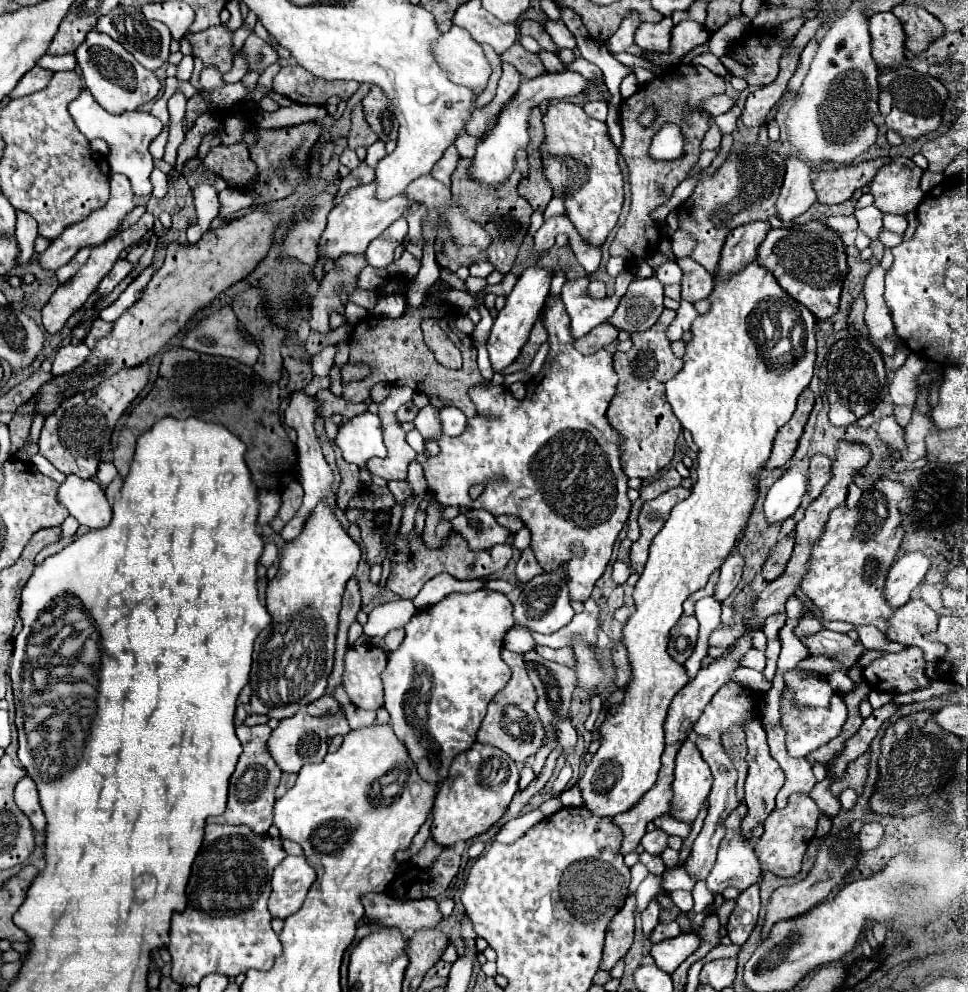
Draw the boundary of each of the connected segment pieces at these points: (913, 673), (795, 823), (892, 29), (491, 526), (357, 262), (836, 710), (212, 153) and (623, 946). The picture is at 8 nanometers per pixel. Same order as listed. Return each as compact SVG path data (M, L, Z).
M915 646L873 660L863 668L863 678L871 688L891 694L909 694L931 684L925 674L923 652Z
M803 792L791 794L787 806L781 808L781 810L775 808L765 820L765 832L755 846L755 854L757 854L759 862L765 864L775 876L785 878L785 876L799 874L801 860L803 860L805 850L807 850L807 844L817 830L819 814L821 814L821 810L815 804L815 800L809 798L809 794L803 794Z
M879 12L869 18L873 60L879 68L895 68L905 62L905 30L893 12Z
M471 510L467 514L459 514L451 520L453 532L463 536L471 550L487 550L495 544L505 544L511 536L511 532L497 524L493 514L485 510Z
M343 254L339 260L335 260L335 268L329 270L323 280L319 282L317 292L311 296L311 312L309 312L309 326L315 332L331 332L329 316L331 312L343 312L343 302L339 292L345 290L347 294L353 294L359 290L357 286L357 274L365 266L361 256Z
M783 692L783 698L781 698L781 726L787 732L787 750L795 758L805 758L813 750L817 750L819 746L823 746L831 738L835 738L841 732L843 722L846 719L847 708L843 704L843 698L837 694L834 694L832 697L829 708L805 708L805 710L797 710L797 708L791 706L791 694Z
M243 144L211 148L203 160L203 166L237 190L245 188L247 182L255 178L255 164L251 162L249 150Z
M629 894L625 906L619 910L619 914L611 920L607 928L601 968L611 970L615 962L629 952L633 944L633 928L635 928L635 894Z

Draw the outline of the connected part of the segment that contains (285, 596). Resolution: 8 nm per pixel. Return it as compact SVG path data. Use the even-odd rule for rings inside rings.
M317 506L307 520L303 534L287 542L279 572L267 586L267 610L273 618L271 636L255 642L251 670L251 712L267 718L283 720L297 714L309 702L325 694L327 678L333 670L337 614L347 580L355 574L361 552L359 546L341 528L335 514L327 506ZM297 640L303 644L303 654L293 656Z

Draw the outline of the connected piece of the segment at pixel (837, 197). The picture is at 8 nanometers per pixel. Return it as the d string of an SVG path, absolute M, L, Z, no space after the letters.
M890 157L861 162L857 166L837 168L833 172L815 172L813 174L813 190L821 204L841 204L853 196L857 188L863 188L871 182L881 166L891 162Z

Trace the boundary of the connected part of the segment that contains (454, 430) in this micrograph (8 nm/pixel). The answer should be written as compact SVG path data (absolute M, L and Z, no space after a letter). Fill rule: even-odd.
M443 408L441 410L441 422L443 422L443 434L447 436L459 436L467 428L467 416L459 412L459 408Z

